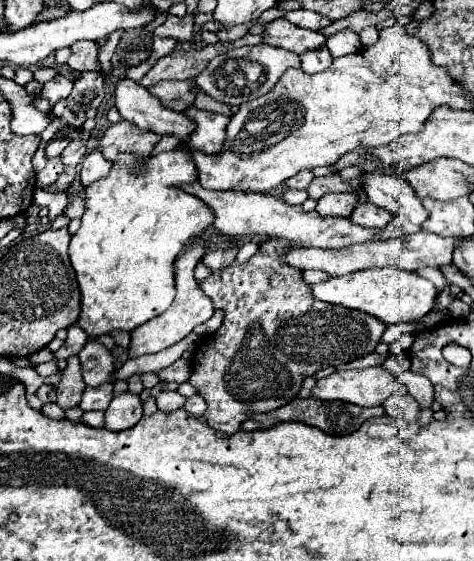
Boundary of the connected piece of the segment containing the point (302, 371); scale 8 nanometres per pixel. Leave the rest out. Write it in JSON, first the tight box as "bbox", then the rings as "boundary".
{"bbox":[189,238,385,436],"boundary":[[[283,238],[265,240],[245,264],[239,264],[235,260],[231,266],[211,274],[201,282],[201,290],[213,300],[215,308],[221,308],[225,312],[225,318],[221,328],[197,346],[193,354],[193,374],[189,382],[207,402],[207,424],[225,436],[239,432],[241,424],[251,416],[277,410],[295,400],[307,376],[313,376],[327,366],[347,364],[371,354],[381,340],[381,334],[385,332],[383,322],[371,318],[371,314],[315,300],[311,294],[311,286],[303,282],[303,272],[299,272],[299,268],[291,268],[283,260],[283,254],[293,248],[299,246]]]}

